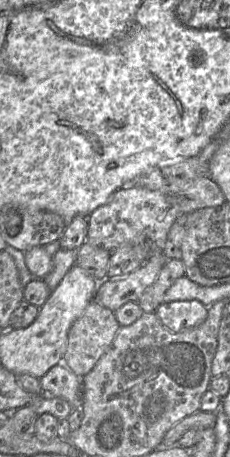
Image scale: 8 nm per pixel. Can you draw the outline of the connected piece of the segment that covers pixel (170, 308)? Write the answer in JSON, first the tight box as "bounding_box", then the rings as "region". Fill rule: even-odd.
{"bounding_box":[155,300,208,333],"region":[[[199,300],[171,301],[161,303],[155,313],[168,330],[177,333],[203,323],[208,307]]]}

